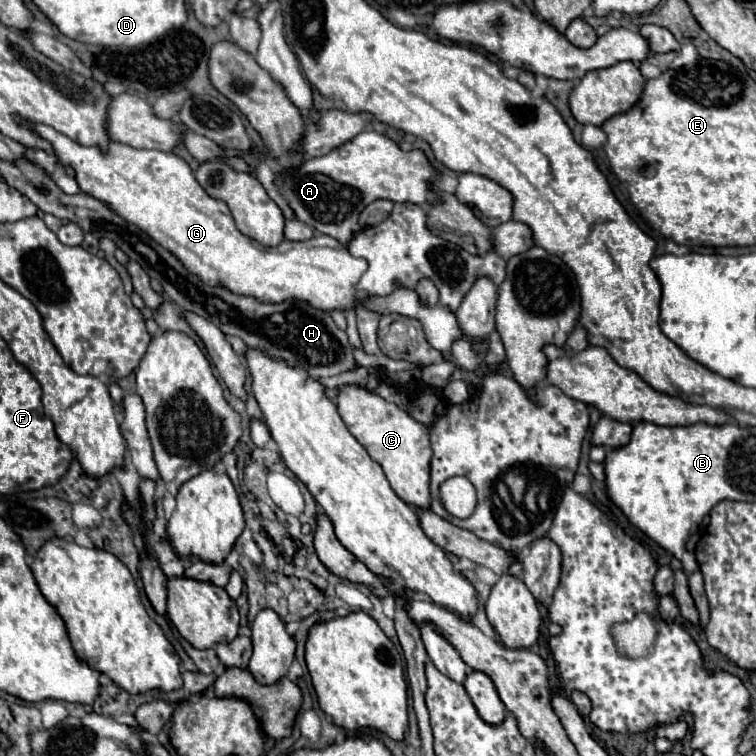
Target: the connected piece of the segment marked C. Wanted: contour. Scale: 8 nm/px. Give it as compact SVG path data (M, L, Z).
M355 385L339 387L337 409L349 433L367 449L369 457L383 467L383 473L395 495L419 511L429 509L429 465L433 455L429 429L415 421L409 413L399 409L395 403L389 403L379 395Z

